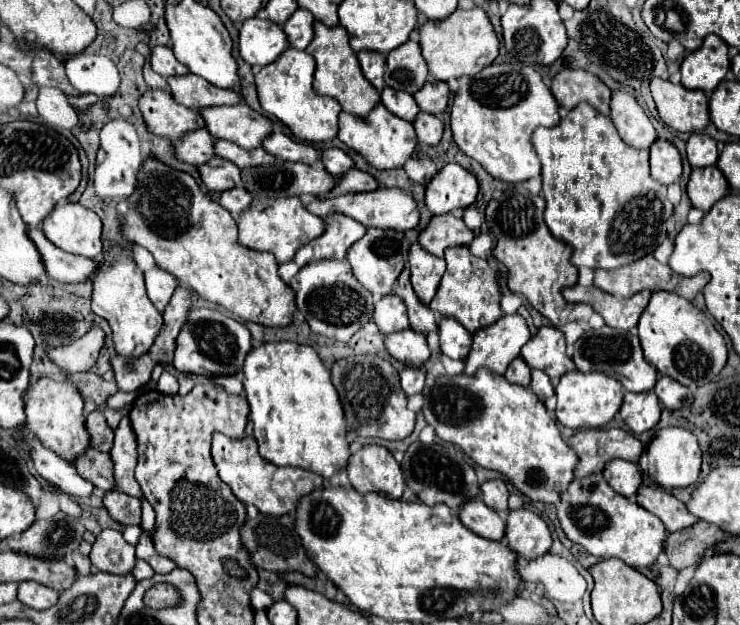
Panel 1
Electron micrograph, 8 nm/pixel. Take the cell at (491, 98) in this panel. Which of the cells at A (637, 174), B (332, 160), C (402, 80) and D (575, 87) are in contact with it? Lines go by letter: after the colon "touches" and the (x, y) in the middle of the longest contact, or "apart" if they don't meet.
A: touches (534, 151)
B: apart
C: apart
D: touches (552, 94)

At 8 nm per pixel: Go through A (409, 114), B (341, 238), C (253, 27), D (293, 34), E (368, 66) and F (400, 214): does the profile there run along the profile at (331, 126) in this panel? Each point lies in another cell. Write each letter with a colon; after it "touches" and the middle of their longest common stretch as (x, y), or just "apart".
A: apart
B: apart
C: touches (274, 60)
D: touches (295, 48)
E: apart
F: apart

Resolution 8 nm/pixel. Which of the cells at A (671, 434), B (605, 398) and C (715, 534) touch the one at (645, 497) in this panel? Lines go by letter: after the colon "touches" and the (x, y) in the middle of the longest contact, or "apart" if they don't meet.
A: touches (663, 488)
B: apart
C: touches (683, 528)

